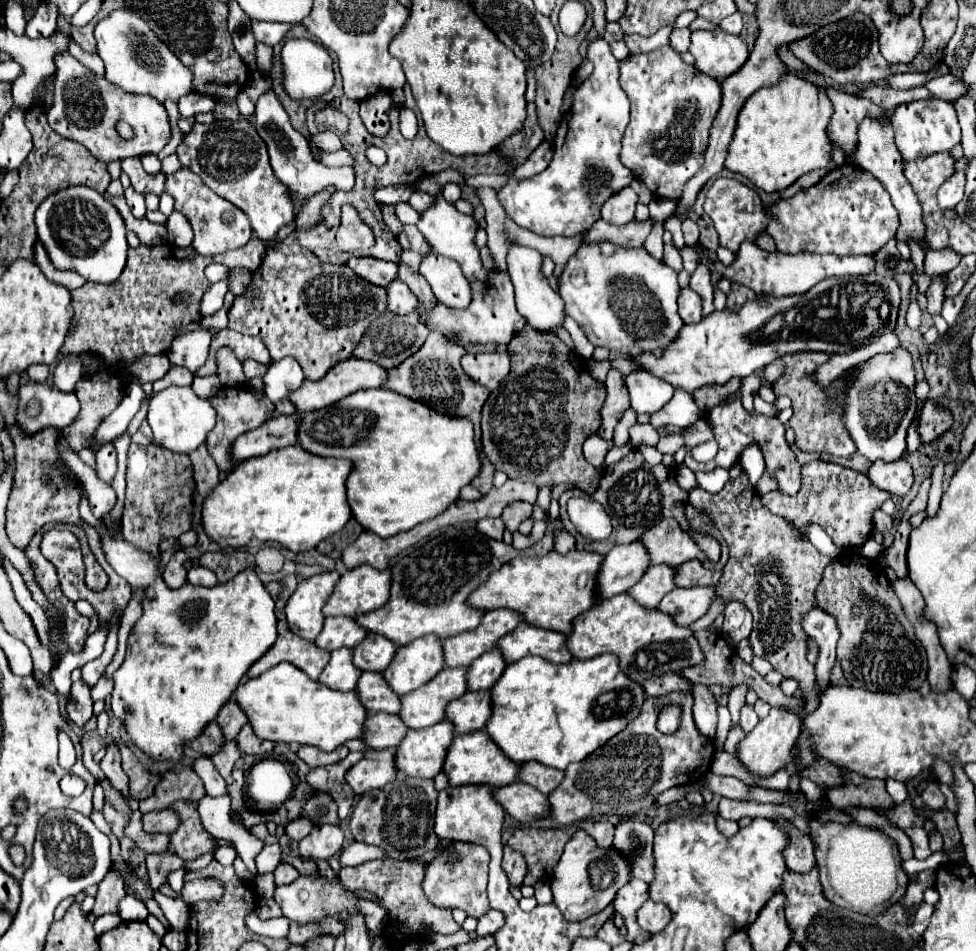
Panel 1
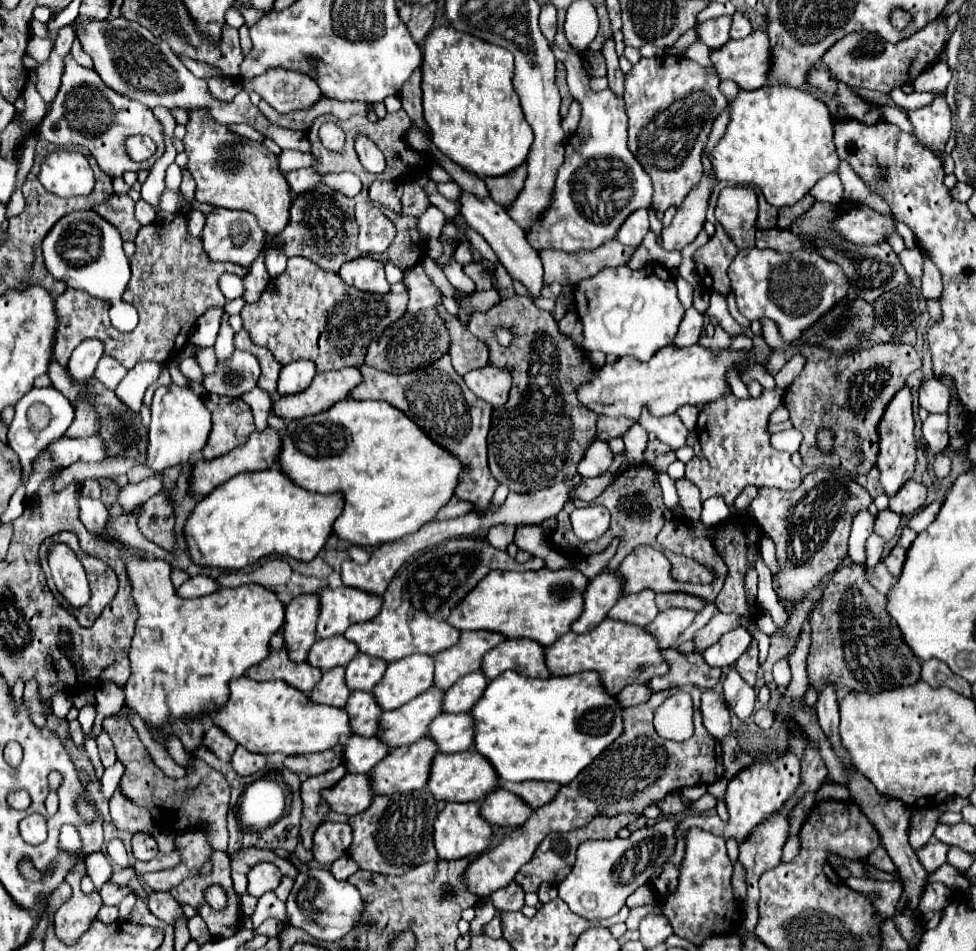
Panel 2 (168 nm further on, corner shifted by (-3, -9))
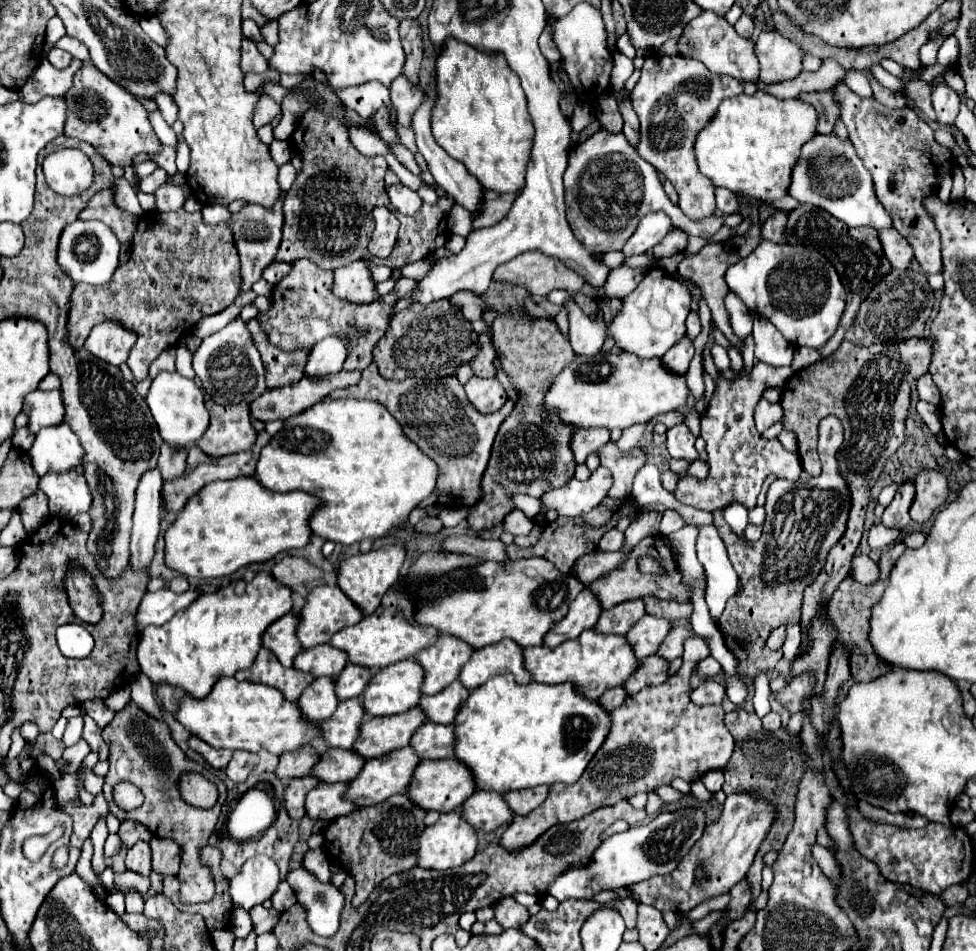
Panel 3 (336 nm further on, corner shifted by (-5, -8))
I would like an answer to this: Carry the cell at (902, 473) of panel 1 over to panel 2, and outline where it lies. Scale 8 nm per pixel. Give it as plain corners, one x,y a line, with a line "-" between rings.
916,481
906,483
906,487
902,487
902,491
894,495
894,499
890,499
890,509
898,515
912,515
924,505
926,505
926,487

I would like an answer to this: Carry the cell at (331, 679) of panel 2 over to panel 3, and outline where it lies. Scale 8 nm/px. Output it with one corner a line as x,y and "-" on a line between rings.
316,678
298,698
302,714
310,720
326,720
336,712
340,700
336,700
334,678

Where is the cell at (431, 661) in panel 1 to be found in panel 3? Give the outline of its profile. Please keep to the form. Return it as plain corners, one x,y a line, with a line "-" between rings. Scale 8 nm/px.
408,658
408,660
402,660
402,662
396,662
396,664
390,664
386,668
380,668
368,688
364,690
362,694
362,706
366,710
366,714
370,716
392,716
392,714
402,714
404,710
410,710
412,706
416,706
420,702
420,696
422,696
422,682
424,680
424,668
414,660
414,658

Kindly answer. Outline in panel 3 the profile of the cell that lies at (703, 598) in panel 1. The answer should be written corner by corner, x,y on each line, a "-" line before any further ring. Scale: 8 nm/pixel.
646,614
630,628
626,638
632,644
636,658
646,658
658,652
660,644
668,636
668,630
672,630
672,622

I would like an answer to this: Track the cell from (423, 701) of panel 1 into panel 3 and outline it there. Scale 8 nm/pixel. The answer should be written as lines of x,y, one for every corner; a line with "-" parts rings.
414,706
404,714
368,718
360,728
360,738
354,744
354,750
364,758
378,758
392,750
404,748
410,744
412,734
426,722
424,710

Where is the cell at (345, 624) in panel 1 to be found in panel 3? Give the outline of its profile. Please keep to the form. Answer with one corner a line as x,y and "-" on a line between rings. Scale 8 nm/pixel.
320,644
316,648
304,648
296,660
294,666
302,672
310,672
312,676
338,676
348,660
344,658
342,650
336,650
328,644

